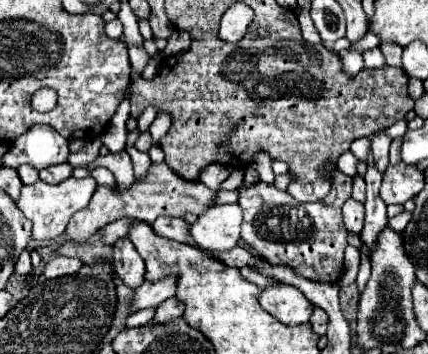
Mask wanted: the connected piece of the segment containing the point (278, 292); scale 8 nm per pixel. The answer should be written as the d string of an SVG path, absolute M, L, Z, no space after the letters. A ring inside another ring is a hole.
M276 285L262 289L260 305L278 321L294 327L310 321L314 305L292 285Z

